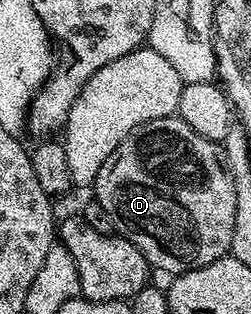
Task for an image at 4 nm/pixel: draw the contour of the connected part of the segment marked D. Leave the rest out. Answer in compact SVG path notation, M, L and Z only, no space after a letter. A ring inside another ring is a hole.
M176 114L155 118L151 122L143 122L135 130L131 130L131 134L127 134L127 138L123 138L123 142L119 142L119 146L115 146L111 158L107 158L107 162L103 162L96 180L91 185L91 191L93 191L92 195L95 199L107 210L107 214L111 214L116 231L132 242L154 269L162 268L163 271L169 272L168 274L195 270L199 266L207 266L220 256L226 255L231 246L231 230L235 230L235 186L233 179L229 176L229 169L223 163L223 156L218 145L212 140L205 140L201 136L197 136L191 130L191 126L187 126L187 122L183 122Z

